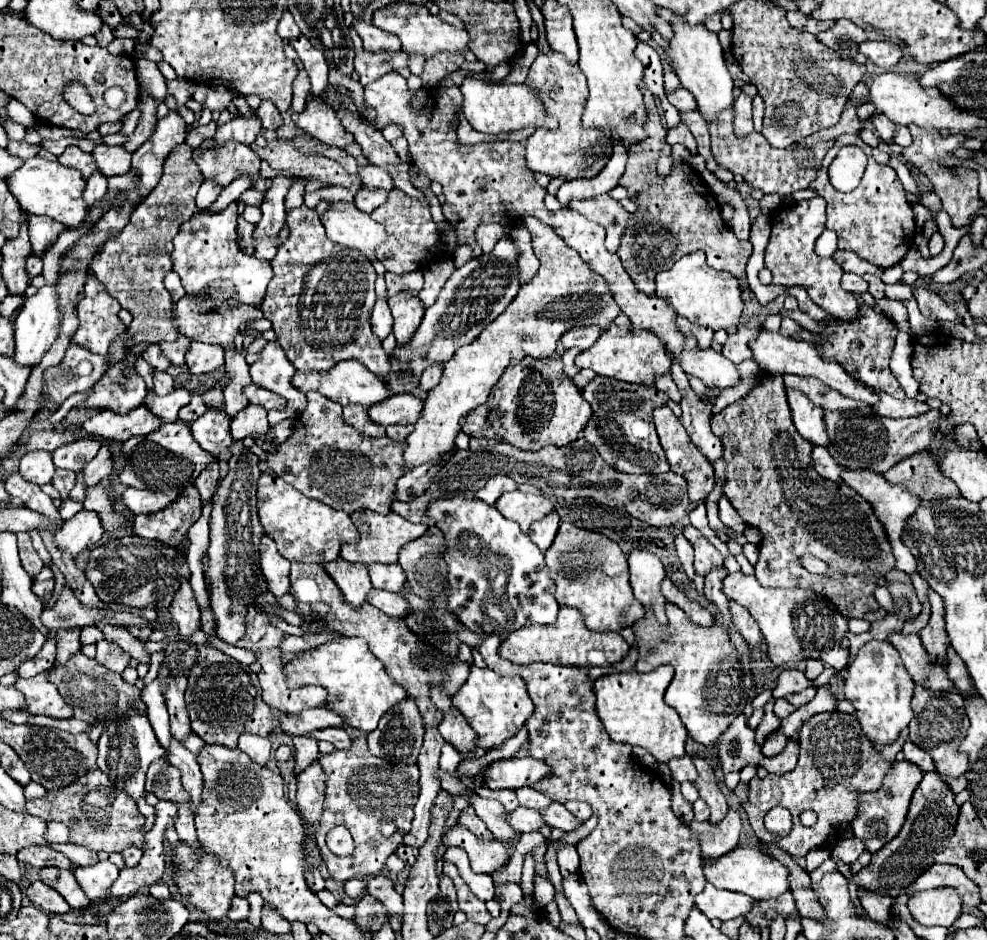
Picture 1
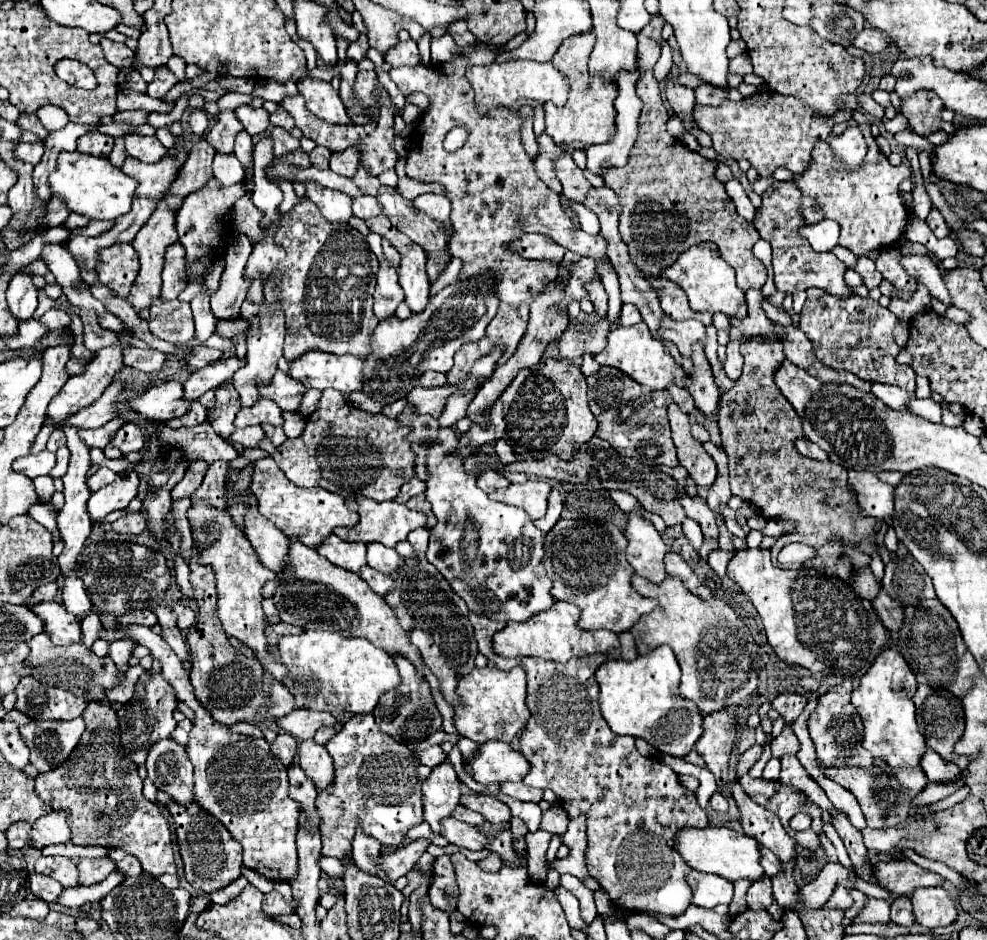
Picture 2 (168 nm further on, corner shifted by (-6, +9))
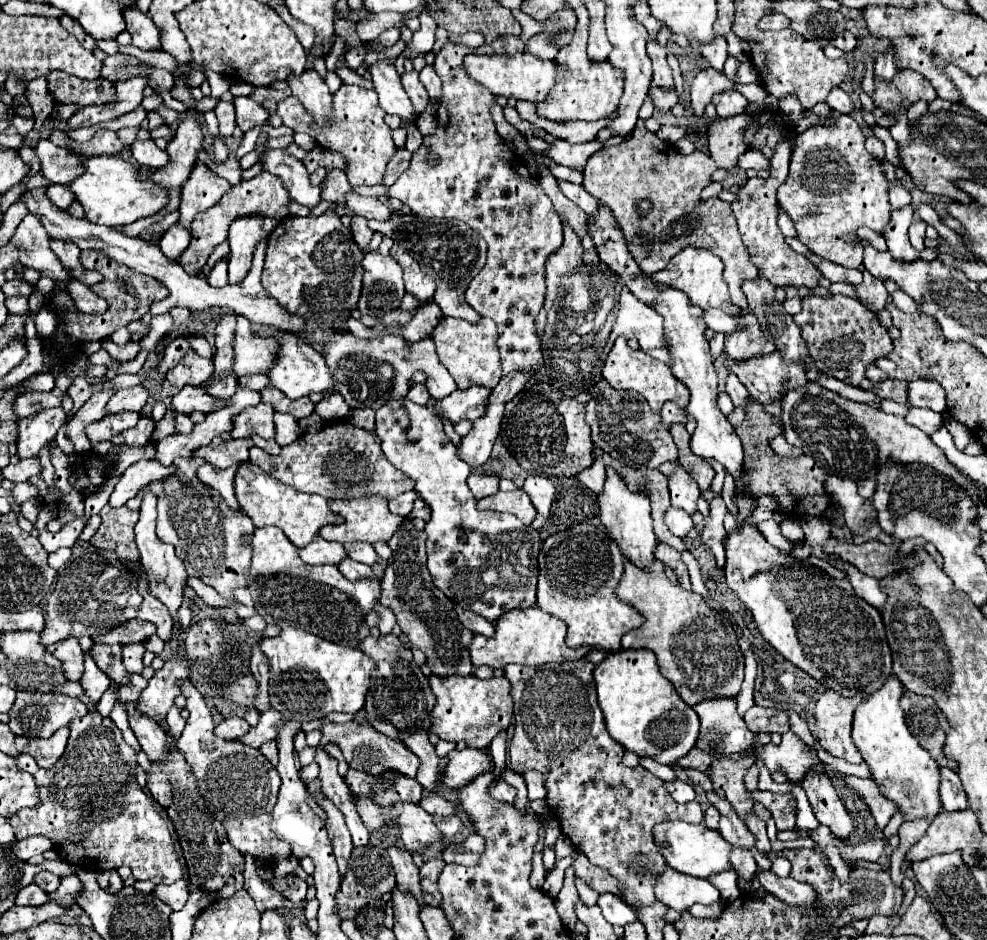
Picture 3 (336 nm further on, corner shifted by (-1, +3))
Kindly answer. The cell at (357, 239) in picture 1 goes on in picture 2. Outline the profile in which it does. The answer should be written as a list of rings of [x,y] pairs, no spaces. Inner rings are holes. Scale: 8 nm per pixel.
[[[306,184],[306,196],[320,208],[322,216],[326,216],[330,222],[348,222],[352,216],[352,198],[344,192]]]

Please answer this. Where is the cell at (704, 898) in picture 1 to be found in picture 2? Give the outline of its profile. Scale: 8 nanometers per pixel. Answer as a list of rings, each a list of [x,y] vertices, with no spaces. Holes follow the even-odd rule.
[[[692,870],[686,876],[694,898],[692,904],[702,908],[714,908],[718,904],[730,904],[734,896],[734,886],[726,878],[718,878],[716,874],[706,874]]]

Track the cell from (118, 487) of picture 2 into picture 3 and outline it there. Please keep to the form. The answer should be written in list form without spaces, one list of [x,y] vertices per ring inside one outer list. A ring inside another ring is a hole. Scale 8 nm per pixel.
[[[139,460],[131,464],[121,480],[115,486],[115,492],[111,494],[109,504],[111,506],[123,506],[127,500],[131,500],[143,486],[147,486],[153,480],[163,480],[173,472],[173,468],[165,468],[159,460]]]

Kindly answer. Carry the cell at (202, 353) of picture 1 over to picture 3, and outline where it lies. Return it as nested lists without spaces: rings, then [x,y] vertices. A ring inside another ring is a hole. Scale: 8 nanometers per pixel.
[[[189,352],[181,358],[181,362],[167,374],[167,380],[177,386],[201,386],[205,384],[213,374],[213,360],[203,358],[195,352]]]

